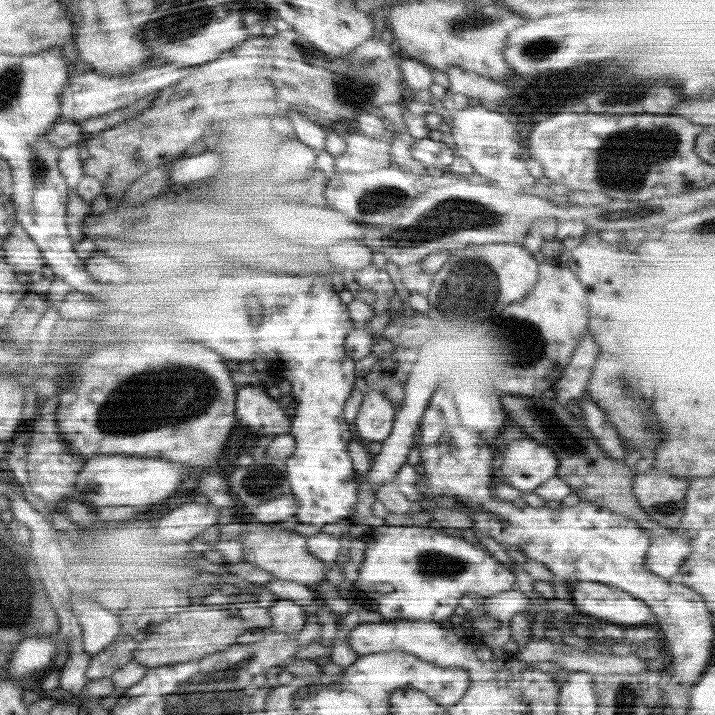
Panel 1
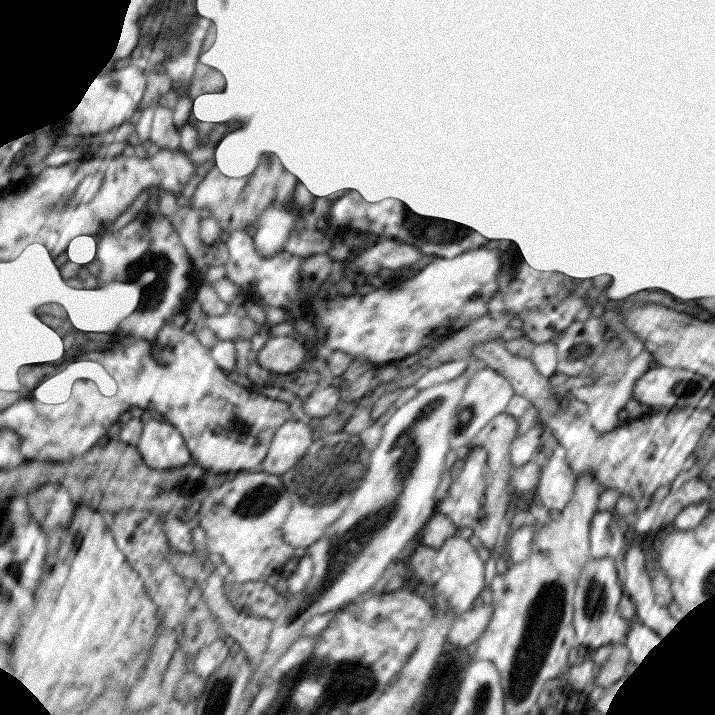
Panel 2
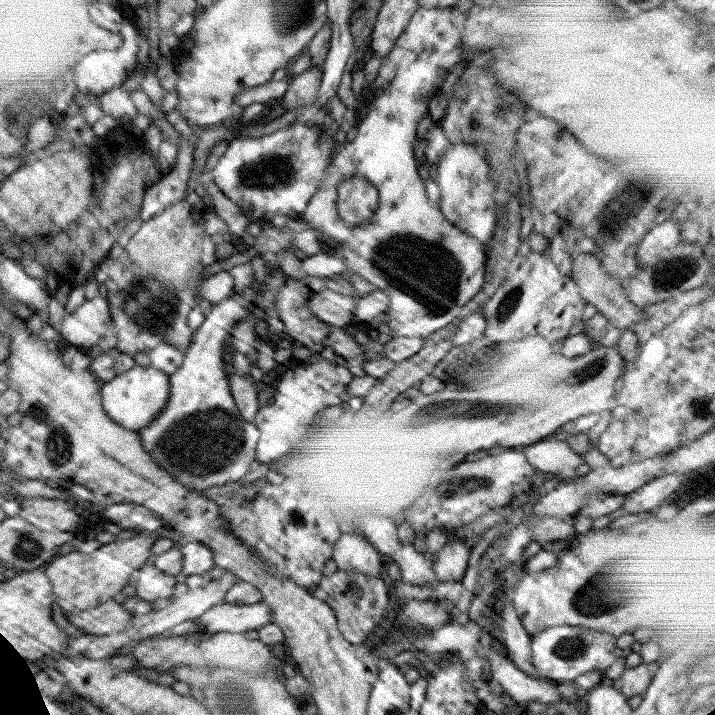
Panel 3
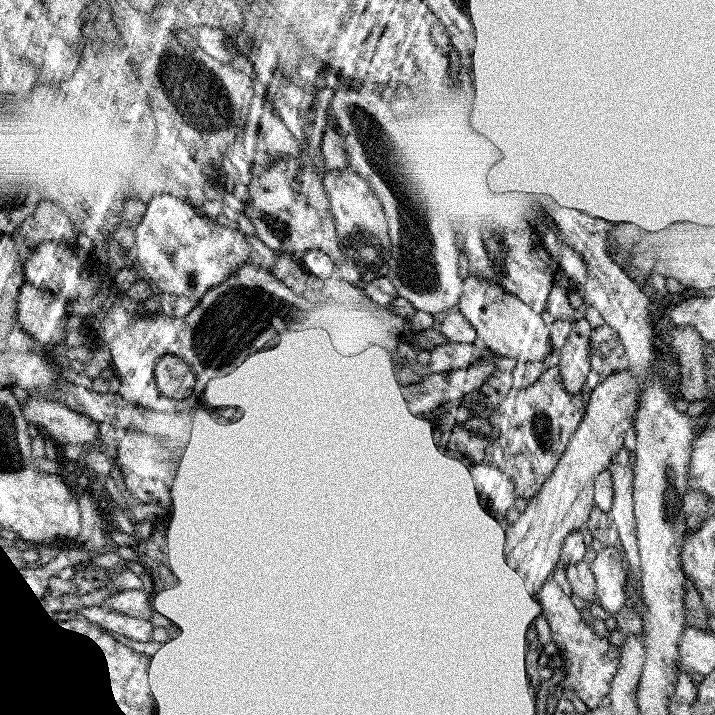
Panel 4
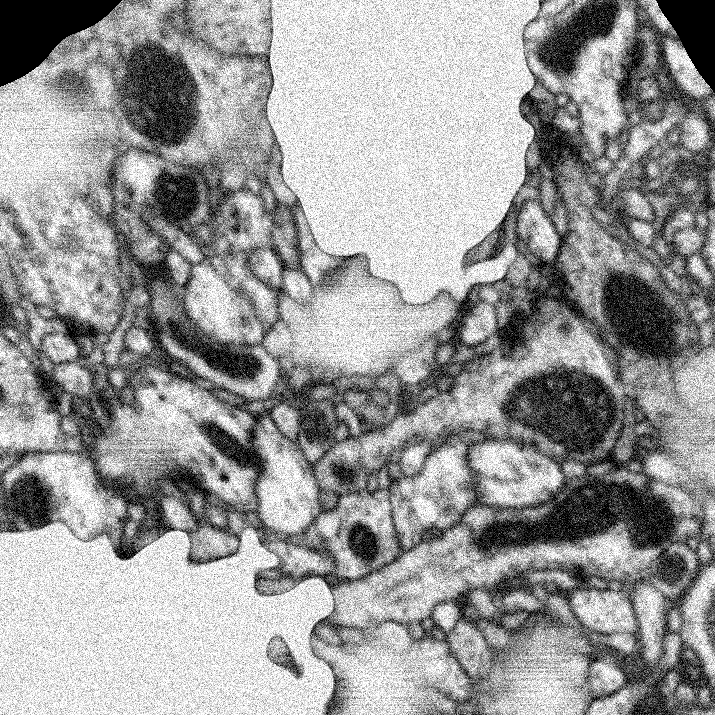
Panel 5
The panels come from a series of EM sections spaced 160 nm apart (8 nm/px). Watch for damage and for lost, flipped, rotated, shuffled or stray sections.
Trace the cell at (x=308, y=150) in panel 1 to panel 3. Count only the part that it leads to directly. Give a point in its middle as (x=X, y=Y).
(x=353, y=552)

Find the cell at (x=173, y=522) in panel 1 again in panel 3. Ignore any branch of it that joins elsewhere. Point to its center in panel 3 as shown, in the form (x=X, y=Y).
(x=94, y=321)

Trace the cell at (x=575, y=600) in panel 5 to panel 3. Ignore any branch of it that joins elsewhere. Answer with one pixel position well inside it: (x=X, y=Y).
(x=50, y=515)

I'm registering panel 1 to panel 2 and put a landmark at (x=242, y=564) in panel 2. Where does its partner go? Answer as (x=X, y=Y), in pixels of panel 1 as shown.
(x=570, y=299)

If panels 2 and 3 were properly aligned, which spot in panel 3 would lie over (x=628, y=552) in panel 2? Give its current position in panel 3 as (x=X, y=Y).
(x=541, y=687)

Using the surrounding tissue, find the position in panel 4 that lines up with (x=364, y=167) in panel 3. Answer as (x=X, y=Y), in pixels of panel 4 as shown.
(x=142, y=363)

